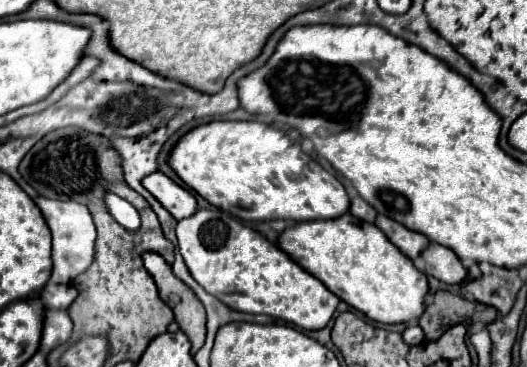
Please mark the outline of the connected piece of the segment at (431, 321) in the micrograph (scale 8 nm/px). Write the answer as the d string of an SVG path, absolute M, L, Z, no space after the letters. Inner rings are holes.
M438 291L432 303L424 309L420 317L420 327L426 333L428 341L436 341L452 325L474 323L474 321L488 325L496 317L498 317L498 311L494 311L494 307L466 301L464 297L452 295L448 291Z

